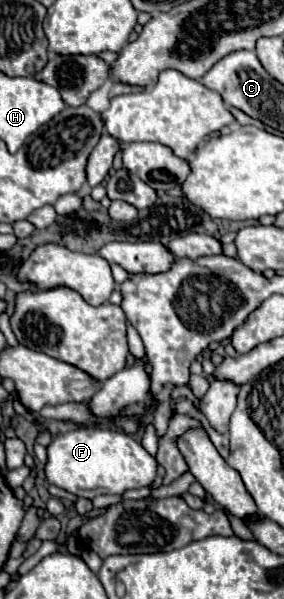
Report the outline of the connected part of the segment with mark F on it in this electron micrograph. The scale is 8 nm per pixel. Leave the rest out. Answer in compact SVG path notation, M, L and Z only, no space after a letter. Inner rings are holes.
M74 428L64 434L56 434L46 452L46 480L74 496L88 500L100 494L120 494L130 488L150 486L156 478L156 458L152 458L140 442L120 430Z

